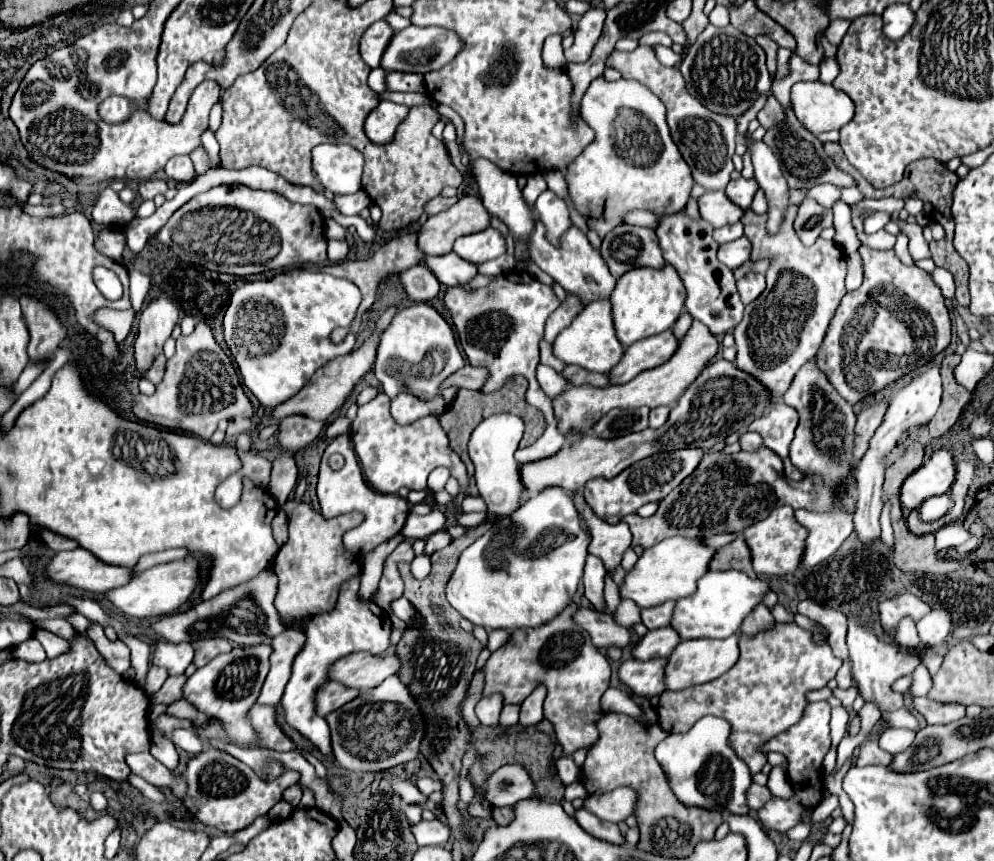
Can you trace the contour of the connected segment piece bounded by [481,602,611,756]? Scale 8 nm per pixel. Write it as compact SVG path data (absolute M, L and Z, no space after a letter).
M571 602L549 624L511 632L507 644L493 652L483 666L485 686L481 696L501 694L505 704L521 704L539 684L547 688L543 712L545 718L553 722L565 756L571 756L577 748L595 744L599 738L597 722L599 716L603 716L599 700L611 682L607 656L591 644L591 636L587 636L587 632L583 632L583 628L573 620L577 610L579 604Z

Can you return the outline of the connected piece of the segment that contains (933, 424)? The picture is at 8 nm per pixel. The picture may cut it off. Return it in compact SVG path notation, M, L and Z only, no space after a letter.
M941 368L941 378L943 378L943 402L937 414L929 420L931 436L943 436L957 422L957 418L972 397L969 391L955 382L953 368Z

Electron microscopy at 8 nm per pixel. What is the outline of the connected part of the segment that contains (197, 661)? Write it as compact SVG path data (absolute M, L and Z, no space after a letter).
M211 638L211 640L197 640L195 644L191 644L193 650L195 650L195 658L193 658L193 664L197 668L205 666L209 660L213 660L217 654L221 652L229 652L233 646L223 640L223 638Z

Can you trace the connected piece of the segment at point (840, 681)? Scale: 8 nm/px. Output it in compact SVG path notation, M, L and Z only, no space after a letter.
M844 662L841 668L838 670L835 677L838 688L848 689L852 684L852 673L851 673L851 665L849 662Z

